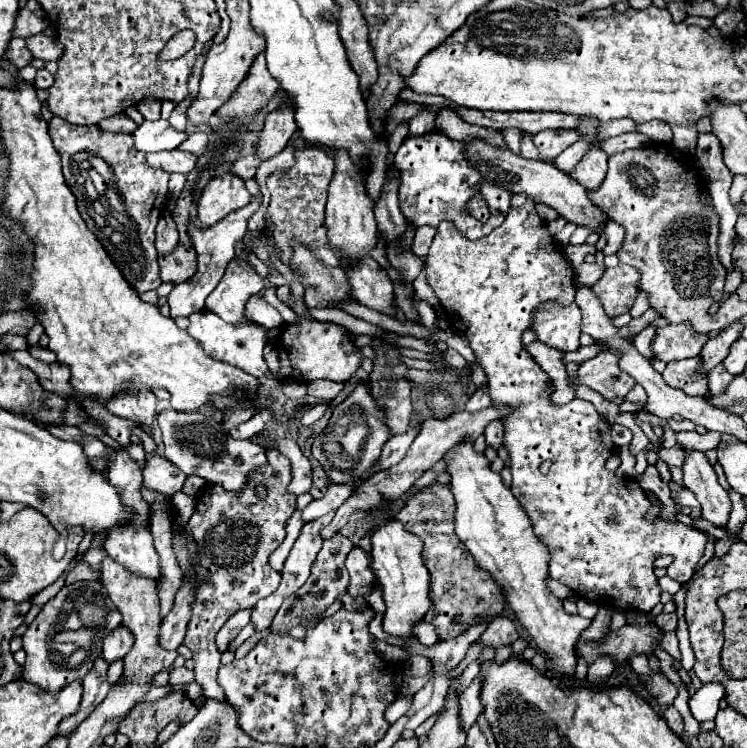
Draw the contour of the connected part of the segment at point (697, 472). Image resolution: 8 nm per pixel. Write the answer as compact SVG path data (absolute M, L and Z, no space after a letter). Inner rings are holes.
M685 449L683 459L683 487L695 493L701 503L703 517L713 525L721 527L727 523L731 513L731 501L727 491L719 485L713 465L707 455L697 449Z

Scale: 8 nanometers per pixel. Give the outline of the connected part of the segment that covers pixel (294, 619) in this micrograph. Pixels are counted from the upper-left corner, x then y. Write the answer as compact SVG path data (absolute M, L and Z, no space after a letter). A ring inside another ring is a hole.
M333 535L331 539L327 539L311 567L311 575L309 579L305 581L303 587L299 587L293 595L289 595L281 609L277 611L277 615L273 617L273 623L271 623L271 633L277 633L277 635L287 635L293 627L301 625L301 627L315 627L319 617L327 611L327 607L341 595L347 591L349 587L349 573L345 569L345 557L347 553L353 549L353 543L345 537L345 535Z

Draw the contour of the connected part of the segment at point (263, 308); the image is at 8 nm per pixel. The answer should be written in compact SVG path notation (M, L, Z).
M253 295L247 301L245 315L253 323L259 323L261 327L267 327L267 329L273 329L273 327L281 327L283 325L283 319L281 319L279 311L275 307L271 307L269 303L265 303L265 299L261 295Z

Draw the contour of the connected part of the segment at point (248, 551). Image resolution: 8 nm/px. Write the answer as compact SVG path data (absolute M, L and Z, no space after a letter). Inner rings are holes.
M267 449L267 467L253 469L249 472L249 482L253 486L258 484L267 484L267 499L259 499L253 497L253 501L249 499L249 487L247 491L243 491L243 495L235 495L233 491L225 491L221 485L207 485L205 491L201 493L201 497L195 503L195 511L187 523L187 533L191 535L191 539L197 543L197 559L199 559L199 579L201 579L201 587L197 589L195 595L195 603L193 603L193 615L189 621L189 629L185 635L183 645L189 647L189 651L193 653L193 661L195 661L195 681L203 687L203 697L205 699L219 699L225 701L223 689L217 683L217 669L221 667L221 651L215 645L215 637L219 633L219 629L227 623L227 619L239 611L239 609L249 609L253 607L259 599L271 595L277 585L281 575L277 571L273 571L269 567L269 555L281 545L281 541L285 539L285 525L289 521L289 517L297 511L295 505L295 495L287 493L287 481L291 479L291 463L285 455L281 455L277 449Z

